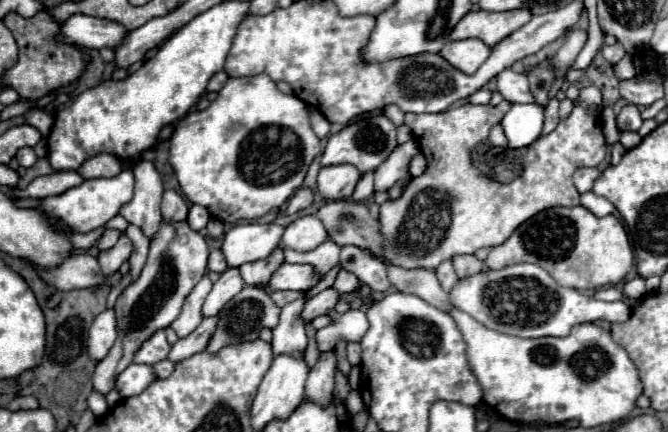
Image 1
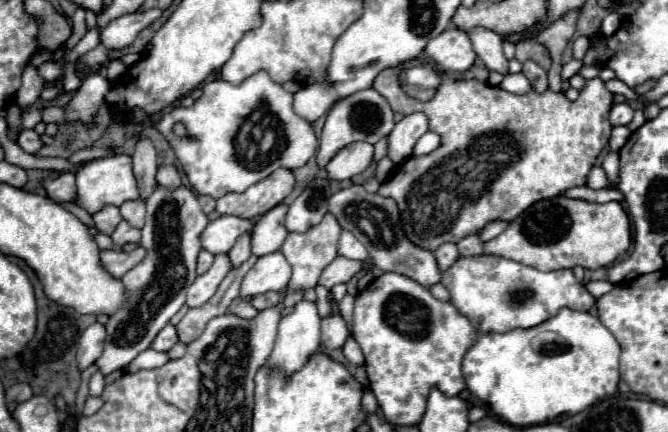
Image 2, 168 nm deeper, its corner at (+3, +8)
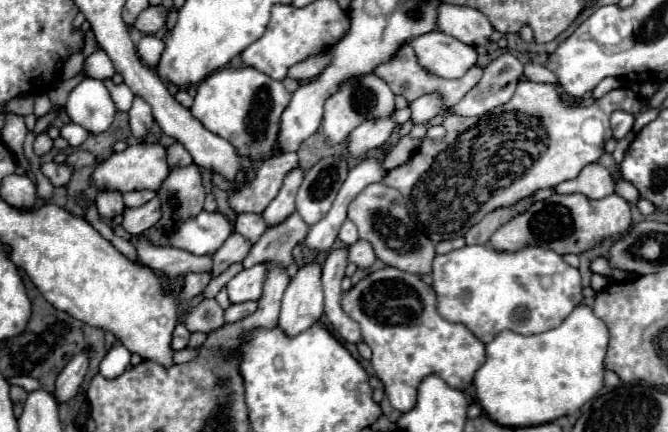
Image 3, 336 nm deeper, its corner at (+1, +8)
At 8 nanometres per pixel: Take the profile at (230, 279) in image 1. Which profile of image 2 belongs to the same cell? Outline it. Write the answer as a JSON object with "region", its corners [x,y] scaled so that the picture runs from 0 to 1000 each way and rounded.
{"region":[[[364,544],[364,549],[355,553],[352,572],[343,581],[343,600],[346,600],[346,613],[349,613],[349,618],[358,618],[358,613],[364,613],[373,595],[376,595],[376,549],[373,549],[373,544]]]}

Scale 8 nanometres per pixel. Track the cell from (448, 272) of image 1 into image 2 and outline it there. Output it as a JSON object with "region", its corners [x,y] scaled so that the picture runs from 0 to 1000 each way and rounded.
{"region":[[[663,563],[657,576],[648,581],[651,586],[651,600],[654,600],[654,613],[660,627],[669,627],[684,600],[687,600],[687,586],[684,586],[684,567],[681,563]]]}

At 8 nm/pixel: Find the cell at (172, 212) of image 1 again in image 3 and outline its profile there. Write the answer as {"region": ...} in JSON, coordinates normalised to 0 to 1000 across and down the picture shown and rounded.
{"region":[[[259,331],[253,345],[253,382],[262,391],[262,387],[277,387],[277,382],[286,382],[289,368],[283,359],[283,350],[271,336],[271,331]]]}

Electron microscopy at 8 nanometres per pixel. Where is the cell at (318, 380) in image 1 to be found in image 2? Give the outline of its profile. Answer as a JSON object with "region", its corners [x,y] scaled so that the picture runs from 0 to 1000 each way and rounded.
{"region":[[[499,697],[499,711],[501,711],[501,729],[481,743],[481,799],[484,799],[487,813],[510,808],[513,794],[519,789],[519,780],[522,780],[519,752],[504,720],[504,697]]]}

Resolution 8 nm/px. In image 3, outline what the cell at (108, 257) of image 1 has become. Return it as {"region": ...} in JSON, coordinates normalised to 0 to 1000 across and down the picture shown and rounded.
{"region":[[[232,451],[226,465],[220,465],[211,479],[187,484],[184,525],[196,544],[211,544],[217,530],[229,525],[238,507],[241,507],[241,456]]]}

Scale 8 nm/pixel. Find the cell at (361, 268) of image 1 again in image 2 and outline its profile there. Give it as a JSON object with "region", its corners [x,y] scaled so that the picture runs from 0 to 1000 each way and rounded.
{"region":[[[513,535],[507,549],[507,590],[528,600],[528,604],[540,604],[540,609],[552,604],[549,576],[522,535]]]}

